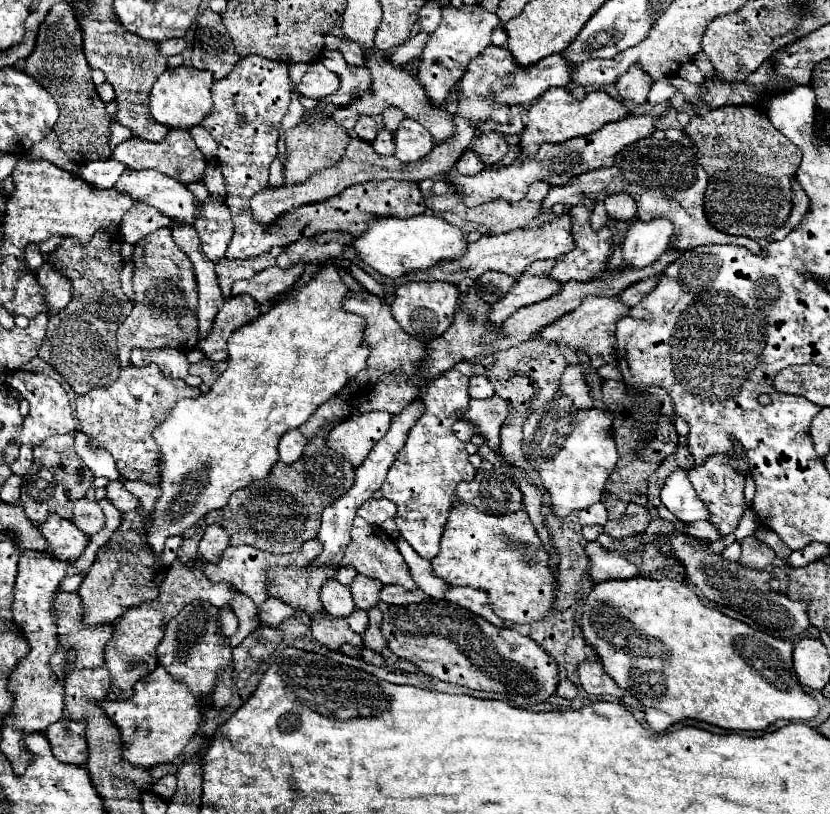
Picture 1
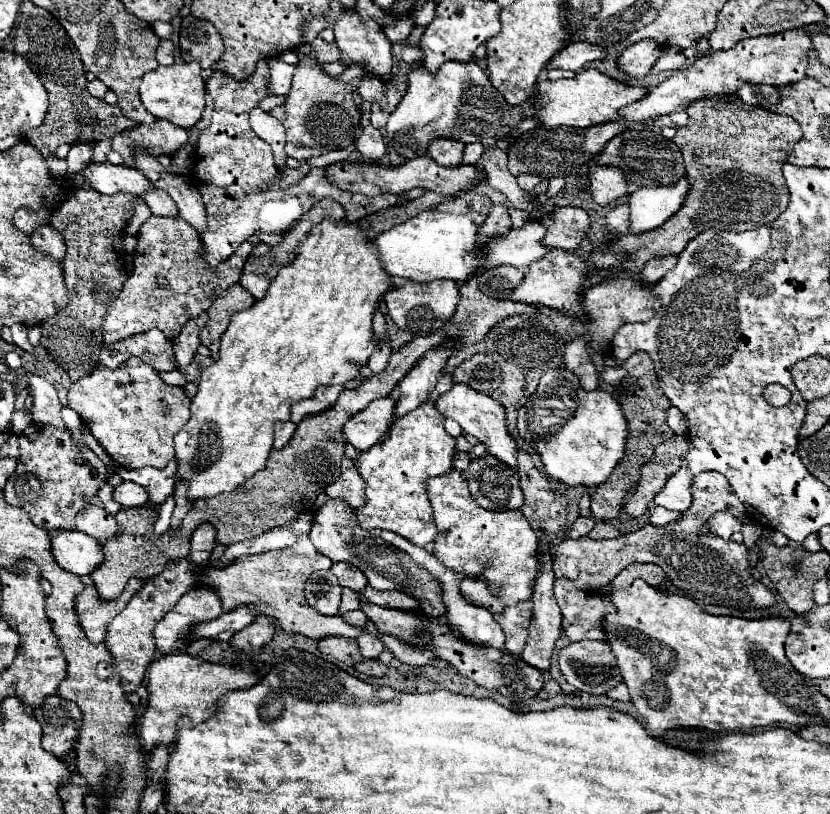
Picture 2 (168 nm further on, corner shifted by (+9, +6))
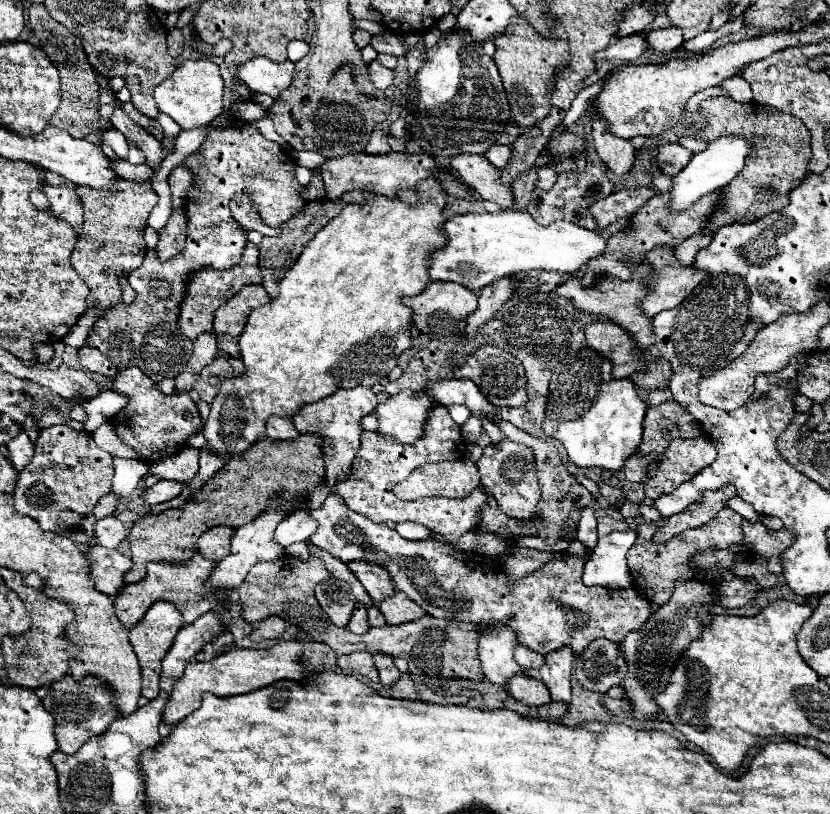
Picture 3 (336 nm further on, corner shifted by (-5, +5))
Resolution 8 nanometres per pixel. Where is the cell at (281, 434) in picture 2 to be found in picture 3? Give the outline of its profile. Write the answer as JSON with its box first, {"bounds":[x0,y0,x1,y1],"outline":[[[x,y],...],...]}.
{"bounds":[266,417,300,441],"outline":[[[284,417],[266,419],[266,437],[274,441],[288,441],[288,439],[296,439],[298,435],[300,433],[296,431],[296,427],[292,427],[290,419],[284,419]]]}

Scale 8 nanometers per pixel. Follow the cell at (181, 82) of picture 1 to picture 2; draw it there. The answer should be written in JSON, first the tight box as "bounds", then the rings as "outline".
{"bounds":[140,62,206,128],"outline":[[[198,62],[190,64],[172,64],[172,66],[158,66],[156,70],[150,70],[142,76],[140,82],[140,100],[144,108],[154,116],[168,120],[180,128],[192,128],[206,106],[204,100],[204,80],[202,80],[202,68]]]}

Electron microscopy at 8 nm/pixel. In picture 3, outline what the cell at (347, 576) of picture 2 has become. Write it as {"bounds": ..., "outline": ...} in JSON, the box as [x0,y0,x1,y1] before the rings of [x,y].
{"bounds":[348,559,396,605],"outline":[[[362,559],[348,563],[348,567],[358,577],[358,581],[362,583],[362,587],[376,605],[394,595],[396,587],[392,583],[392,575],[388,575],[388,569],[376,563],[364,563]]]}

